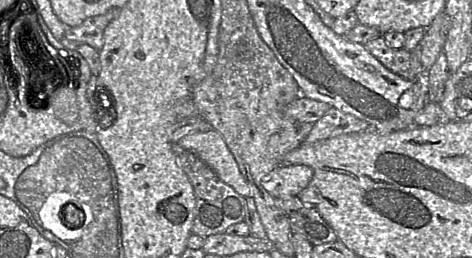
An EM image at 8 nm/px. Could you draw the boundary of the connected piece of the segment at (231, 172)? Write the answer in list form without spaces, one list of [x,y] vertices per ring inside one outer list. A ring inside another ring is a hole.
[[[213,129],[194,132],[181,138],[177,145],[196,154],[238,194],[251,198],[248,183],[220,133]]]

